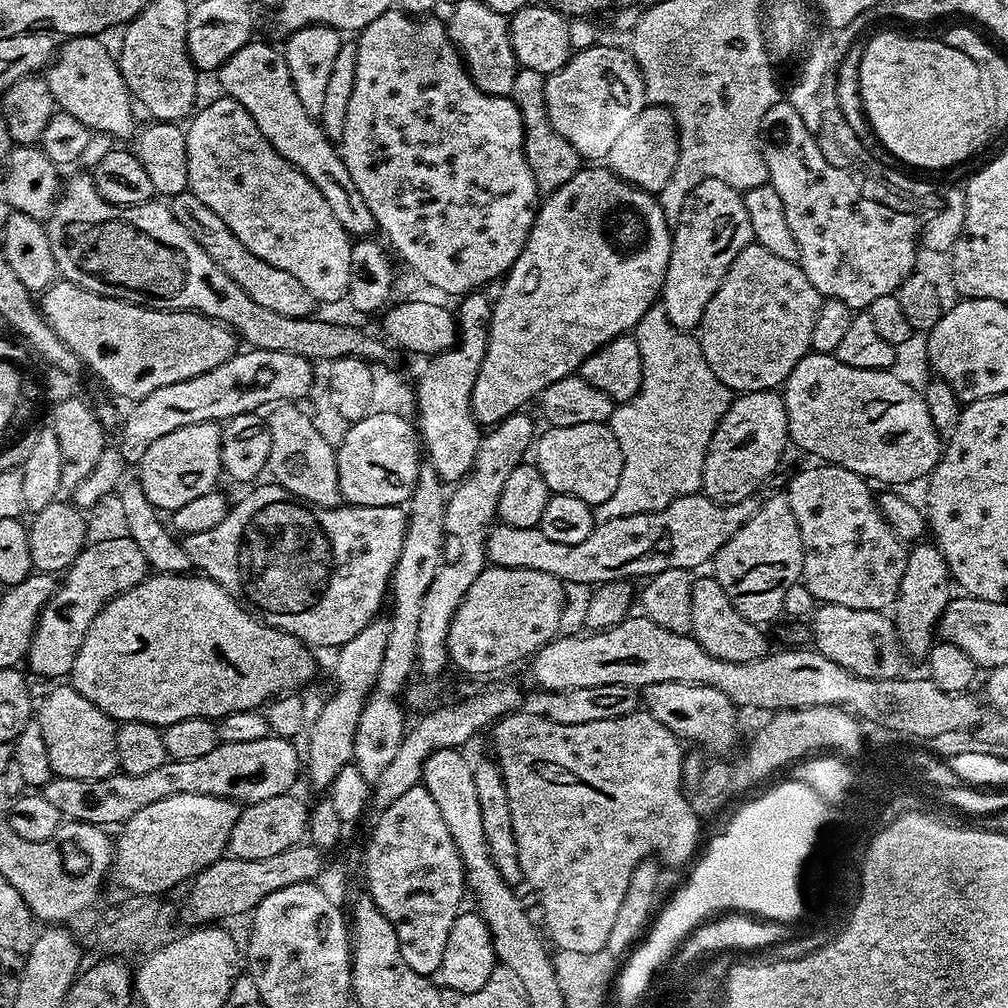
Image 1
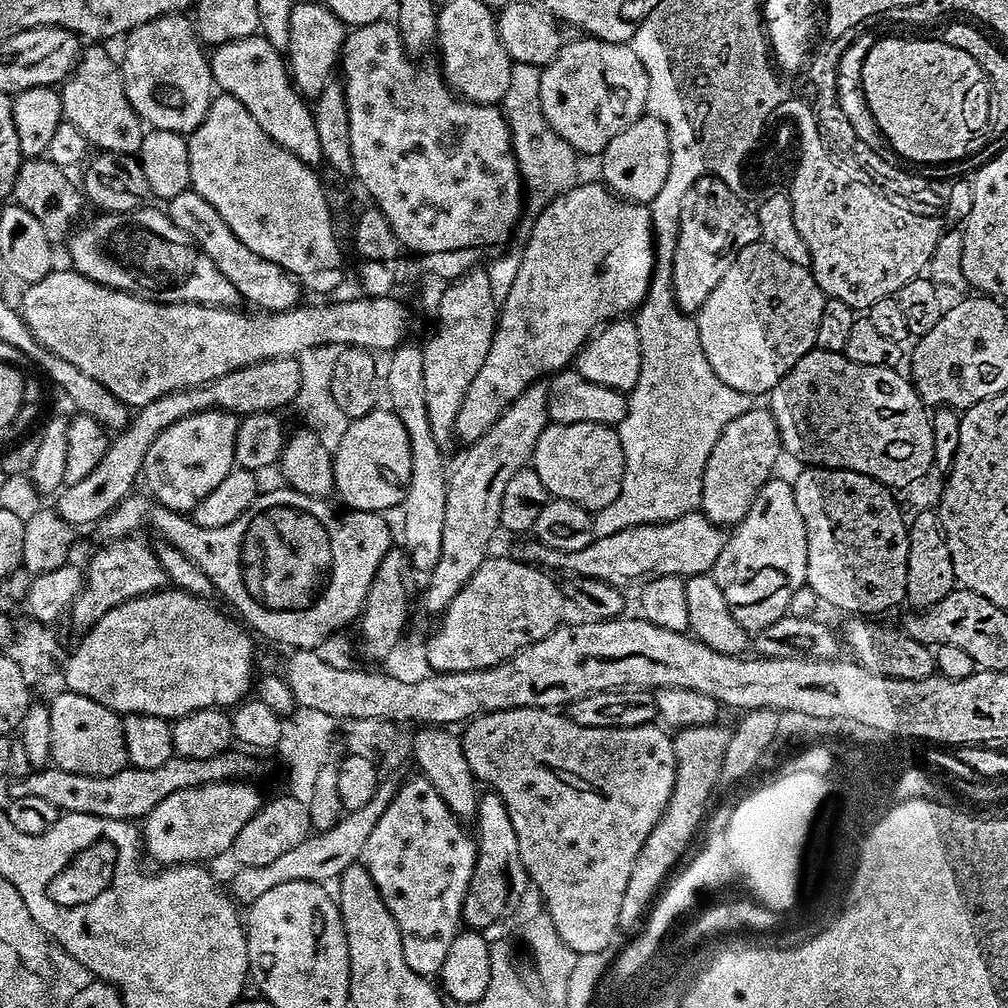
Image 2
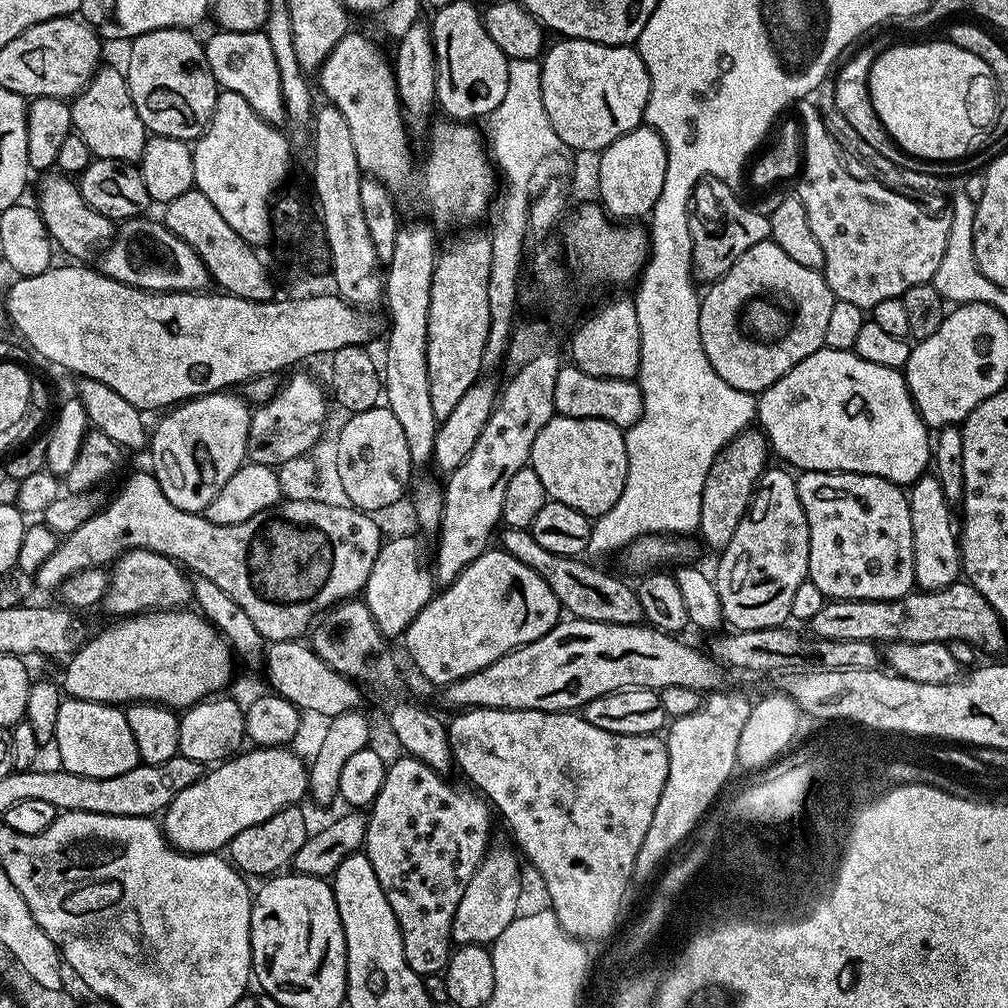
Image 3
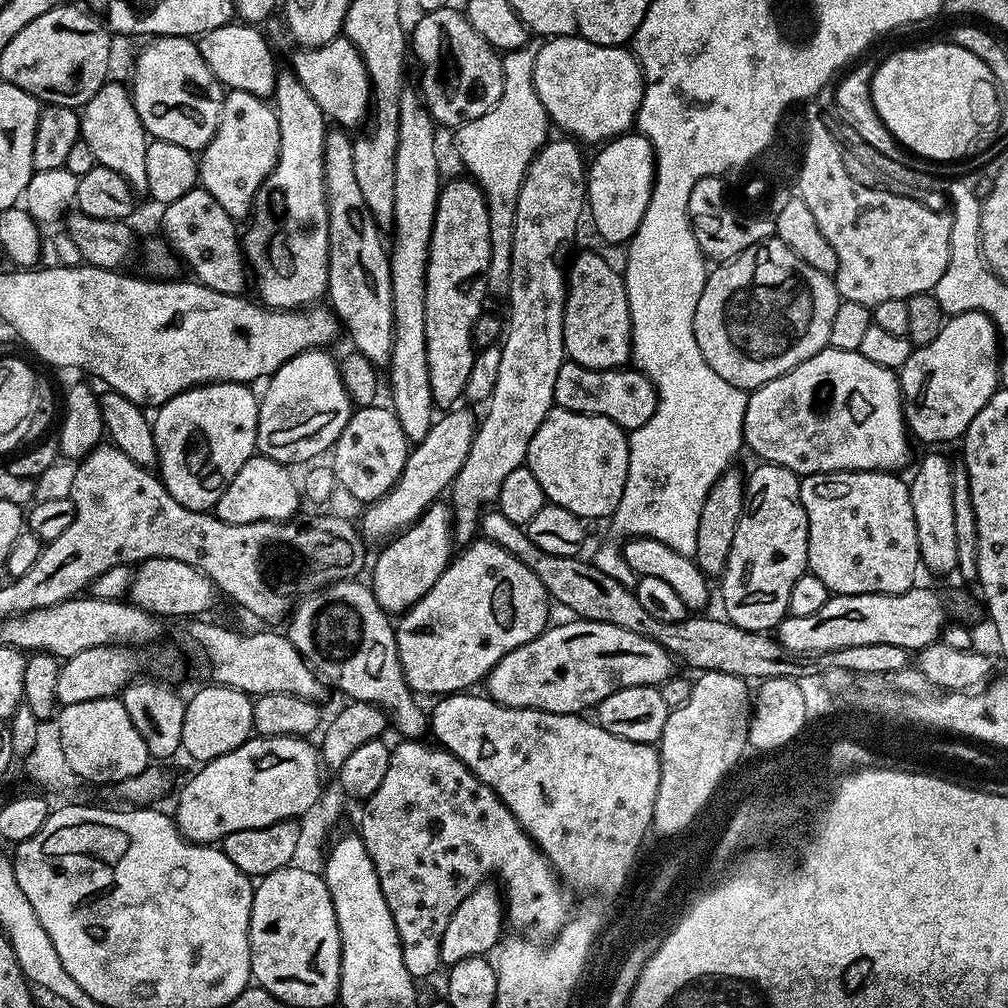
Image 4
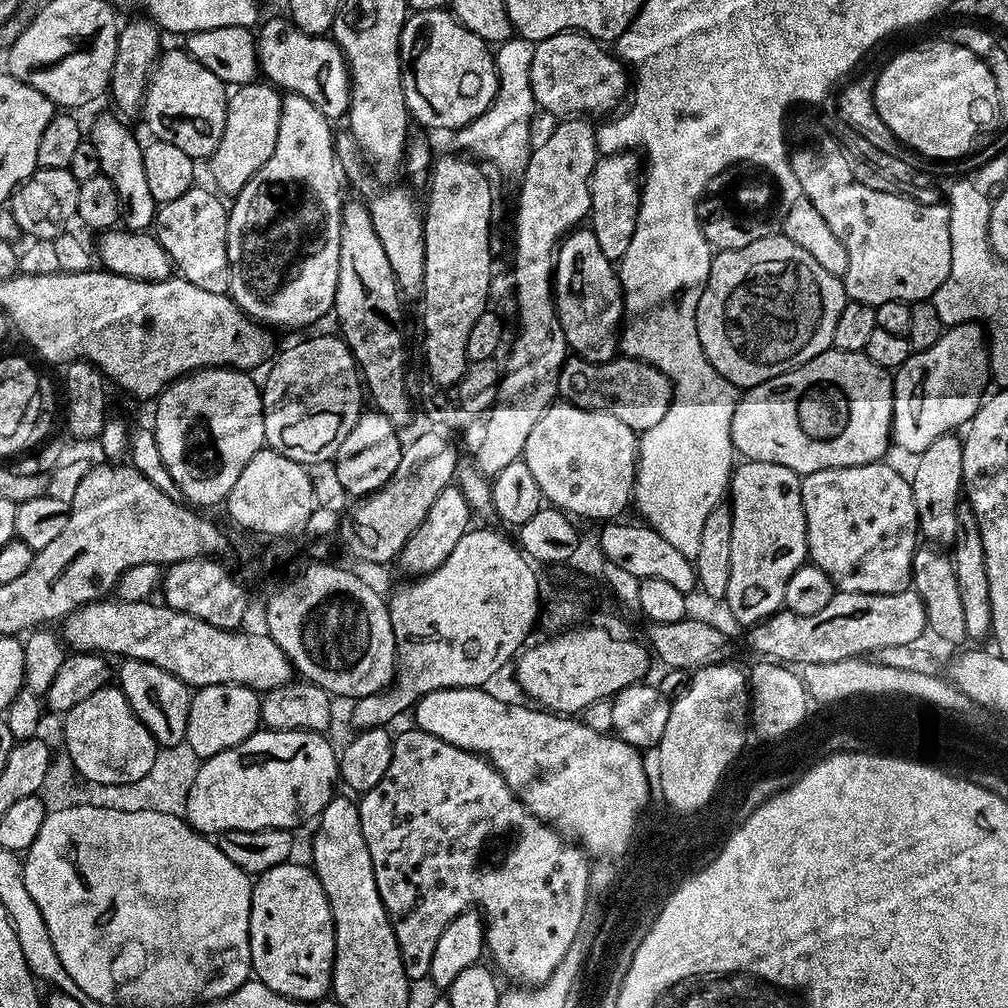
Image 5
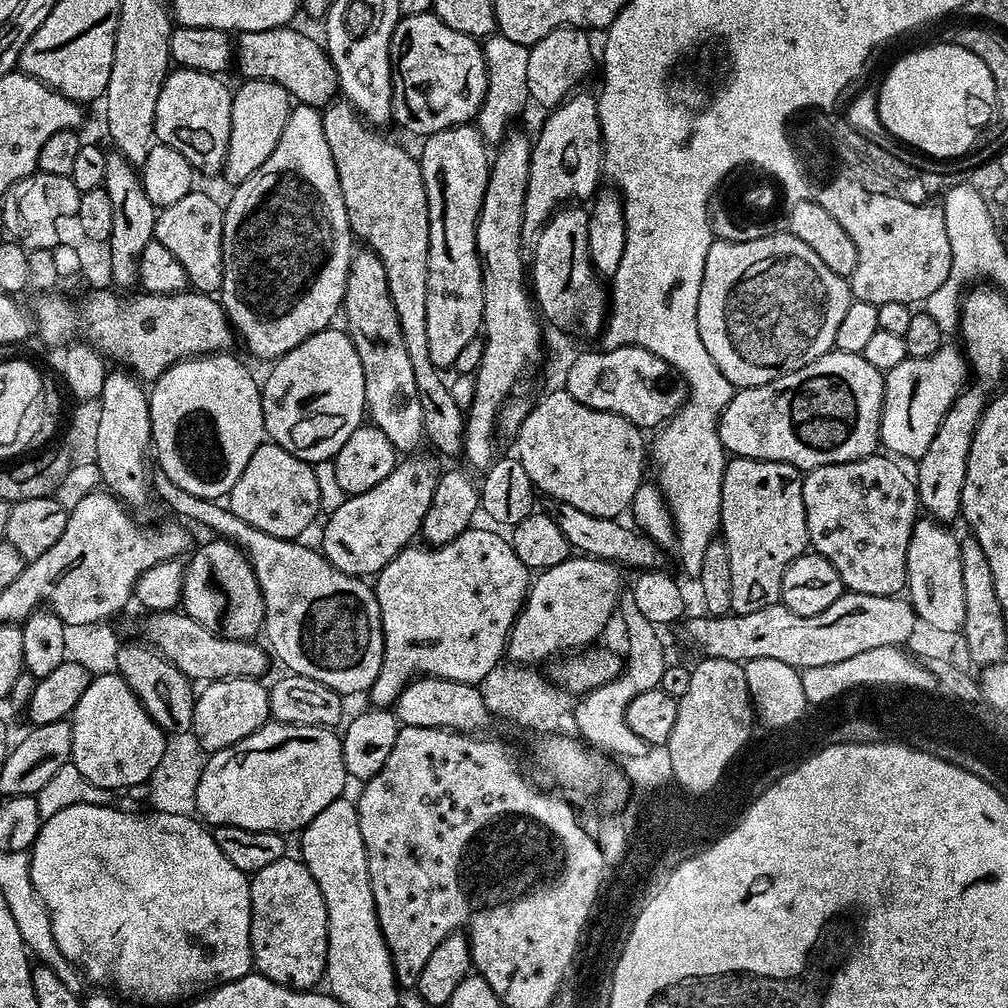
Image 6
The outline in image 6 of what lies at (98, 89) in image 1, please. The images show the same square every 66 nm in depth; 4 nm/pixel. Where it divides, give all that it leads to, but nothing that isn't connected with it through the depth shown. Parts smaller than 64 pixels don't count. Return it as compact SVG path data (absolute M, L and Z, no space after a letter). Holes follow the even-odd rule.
M115 150L109 151L106 158L104 189L106 194L110 194L110 202L114 209L114 230L110 230L110 238L107 241L113 271L112 283L117 289L132 290L137 287L140 279L138 261L142 250L146 250L146 246L156 235L158 209L152 205L150 198L146 198L139 171Z

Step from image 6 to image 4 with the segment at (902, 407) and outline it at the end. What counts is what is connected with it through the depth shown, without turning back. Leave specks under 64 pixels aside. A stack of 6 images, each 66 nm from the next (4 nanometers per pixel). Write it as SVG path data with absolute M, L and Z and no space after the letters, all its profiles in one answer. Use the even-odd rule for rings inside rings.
M963 312L945 319L938 338L929 344L913 347L906 366L898 370L900 394L904 405L906 427L913 437L916 436L928 446L940 446L947 440L959 441L970 422L986 406L986 402L998 390L1000 384L1000 333L995 322L981 312Z

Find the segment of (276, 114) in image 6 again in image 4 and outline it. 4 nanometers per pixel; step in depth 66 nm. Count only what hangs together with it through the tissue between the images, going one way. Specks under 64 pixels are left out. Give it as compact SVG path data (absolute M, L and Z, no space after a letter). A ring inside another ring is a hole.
M237 88L225 91L222 114L214 138L198 156L198 180L230 214L240 222L252 211L252 199L262 182L274 170L278 158L278 118L275 107L265 97L255 96ZM244 216L244 217L243 217Z

